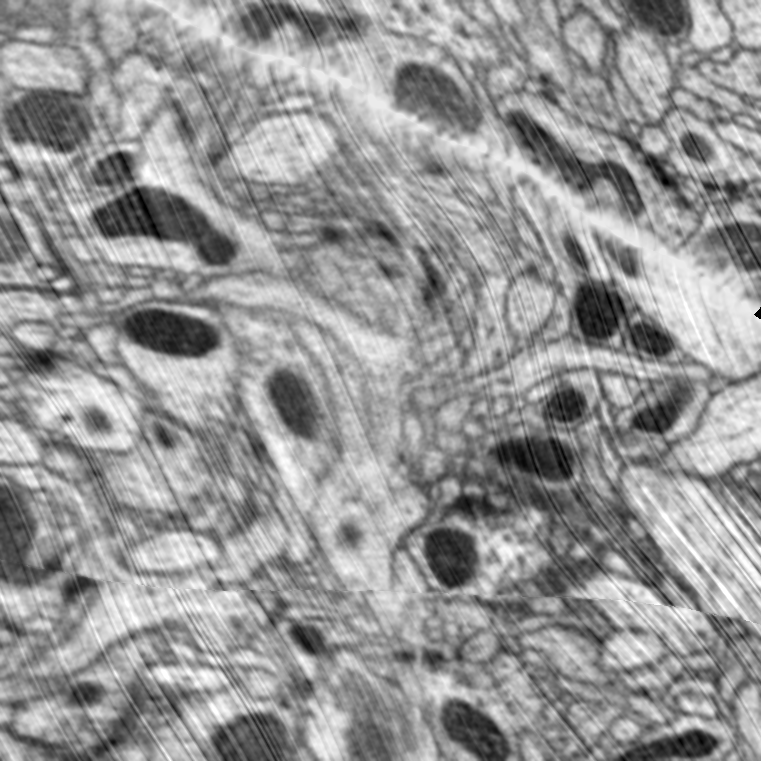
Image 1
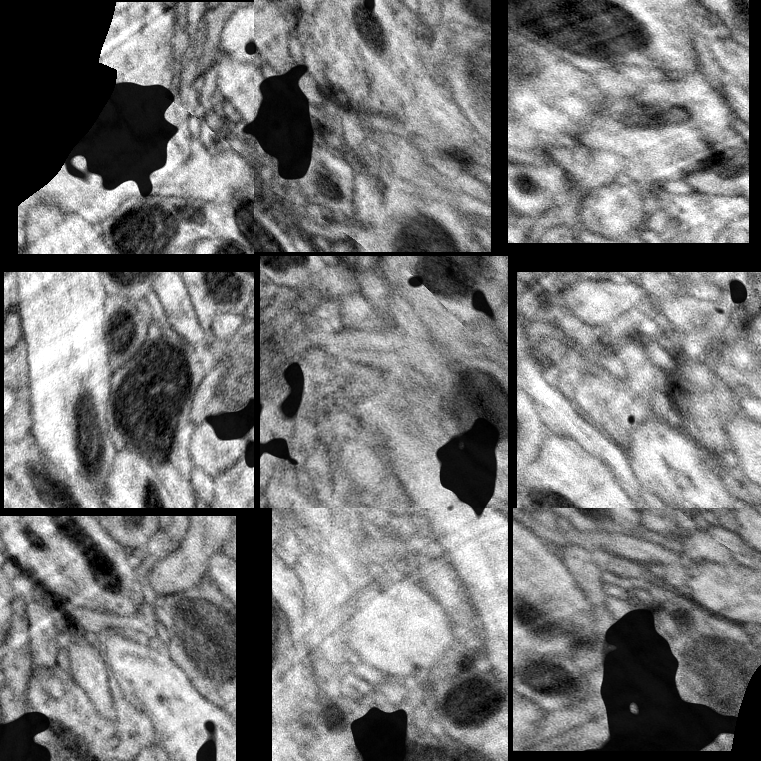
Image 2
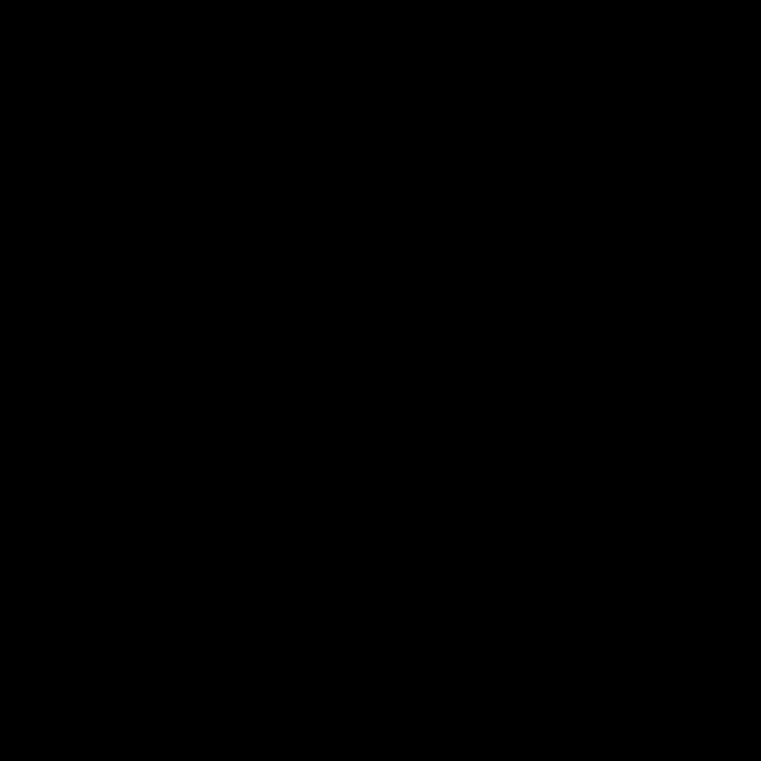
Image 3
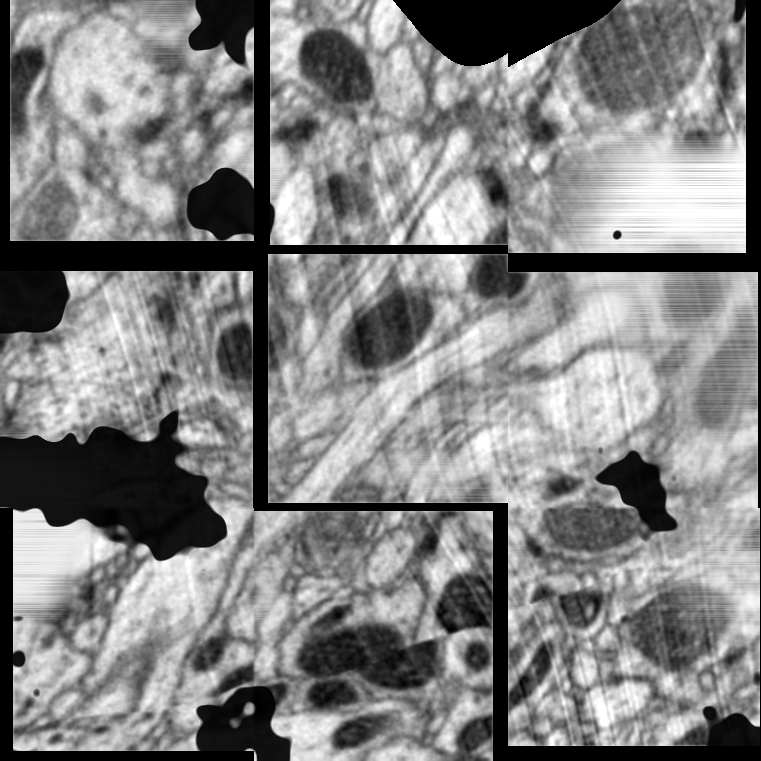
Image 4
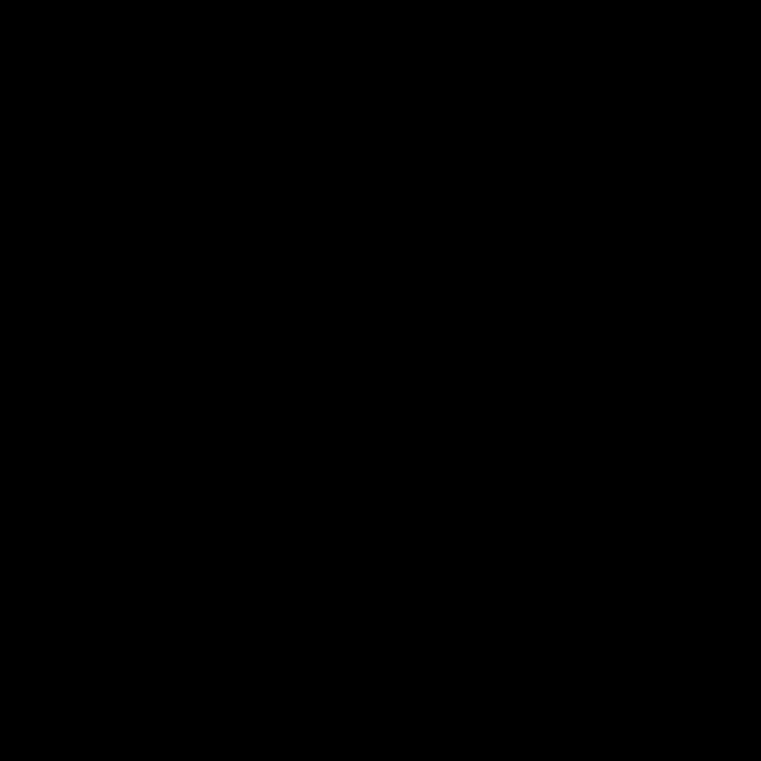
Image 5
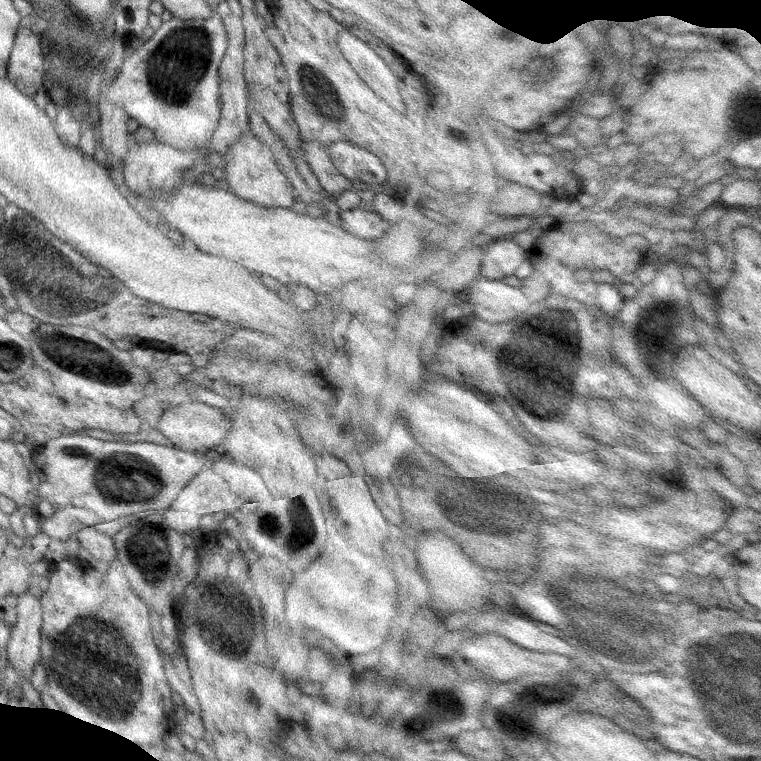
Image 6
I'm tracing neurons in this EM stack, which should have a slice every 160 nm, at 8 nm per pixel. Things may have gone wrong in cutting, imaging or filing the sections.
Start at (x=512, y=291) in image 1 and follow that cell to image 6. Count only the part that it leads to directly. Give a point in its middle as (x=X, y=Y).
(x=195, y=425)

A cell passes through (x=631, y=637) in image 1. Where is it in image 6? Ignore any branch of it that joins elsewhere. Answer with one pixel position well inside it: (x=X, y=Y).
(x=173, y=76)

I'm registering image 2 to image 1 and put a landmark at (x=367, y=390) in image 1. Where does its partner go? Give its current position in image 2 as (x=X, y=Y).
(x=416, y=387)

